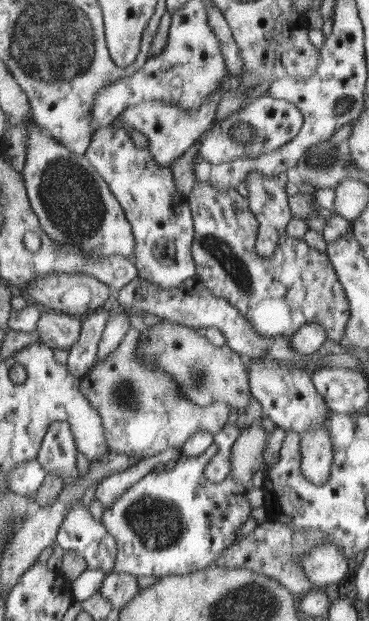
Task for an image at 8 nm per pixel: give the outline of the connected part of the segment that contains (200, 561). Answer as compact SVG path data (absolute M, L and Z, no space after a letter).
M213 443L198 457L182 454L171 471L152 470L141 481L126 489L110 507L103 511L101 522L116 538L118 555L112 571L86 569L76 579L71 580L71 593L76 601L82 602L98 592L110 572L124 572L137 576L189 574L194 570L214 565L214 560L218 560L218 556L226 552L228 543L242 539L242 537L237 539L236 530L248 519L248 513L252 510L246 501L248 489L233 480L215 483L205 477L206 467L217 453L218 445Z

